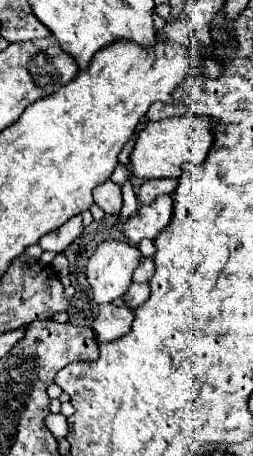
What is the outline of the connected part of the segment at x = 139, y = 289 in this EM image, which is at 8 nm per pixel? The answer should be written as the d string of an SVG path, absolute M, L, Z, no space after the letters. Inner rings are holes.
M147 282L145 284L131 284L129 286L129 290L127 290L127 294L123 296L123 302L129 306L129 308L139 308L145 300L149 298L149 286L147 286Z

